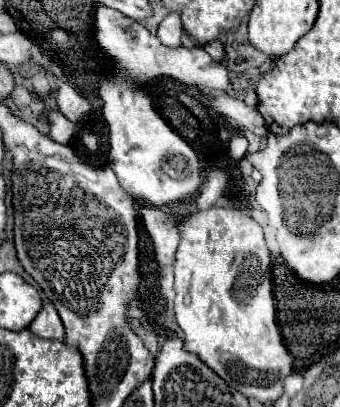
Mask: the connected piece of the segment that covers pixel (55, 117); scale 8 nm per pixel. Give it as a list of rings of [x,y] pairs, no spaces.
[[[49,113],[49,123],[51,123],[51,139],[57,143],[69,143],[73,137],[75,125],[61,113]]]

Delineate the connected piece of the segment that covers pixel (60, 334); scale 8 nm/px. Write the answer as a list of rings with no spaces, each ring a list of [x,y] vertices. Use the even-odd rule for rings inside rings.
[[[43,305],[39,315],[31,323],[33,325],[29,329],[33,329],[33,333],[43,339],[65,339],[65,327],[53,305]]]

